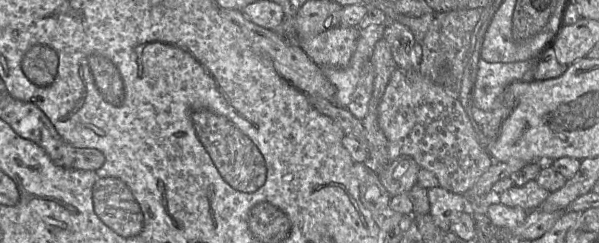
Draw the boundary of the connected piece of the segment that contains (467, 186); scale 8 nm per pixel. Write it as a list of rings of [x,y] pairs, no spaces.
[[[397,68],[390,77],[379,105],[378,123],[388,141],[390,160],[400,156],[412,157],[422,169],[431,171],[442,188],[467,194],[479,177],[485,173],[494,160],[479,141],[470,119],[457,96],[423,76],[418,70]]]

